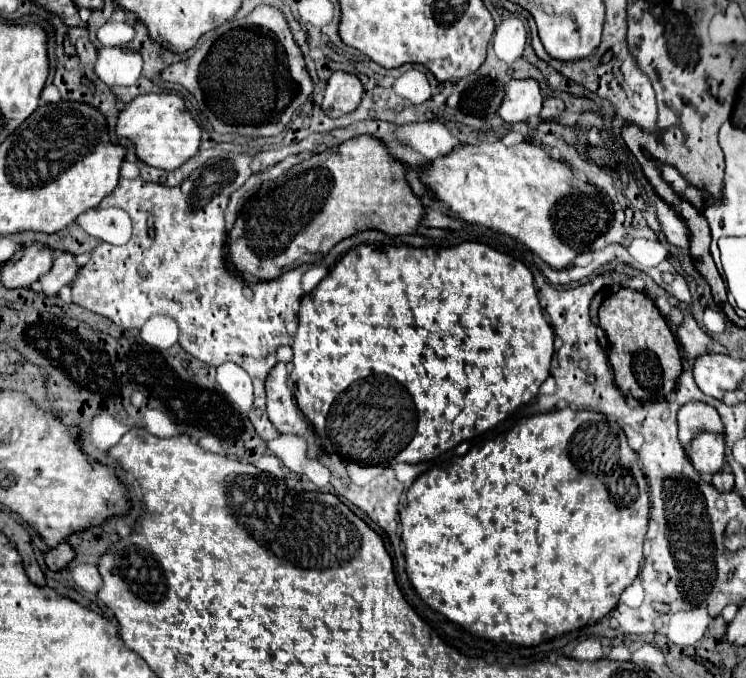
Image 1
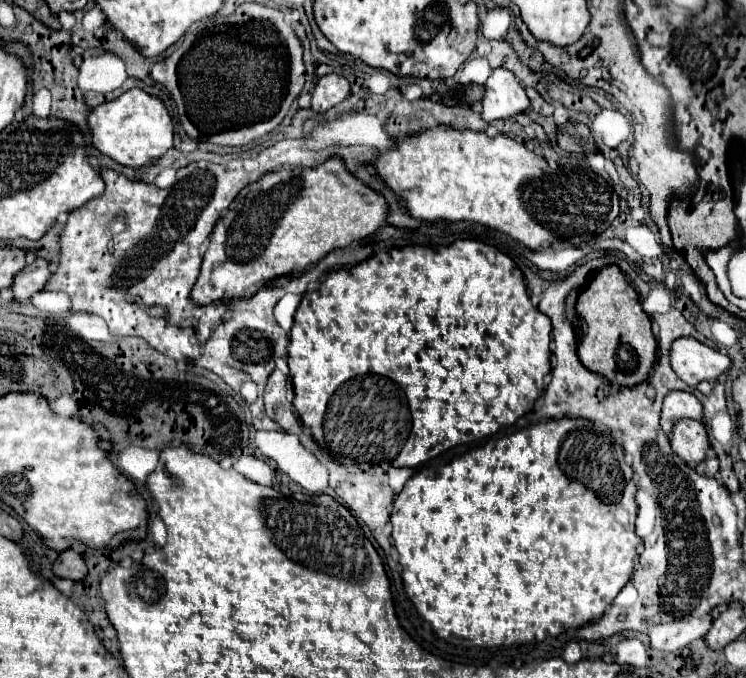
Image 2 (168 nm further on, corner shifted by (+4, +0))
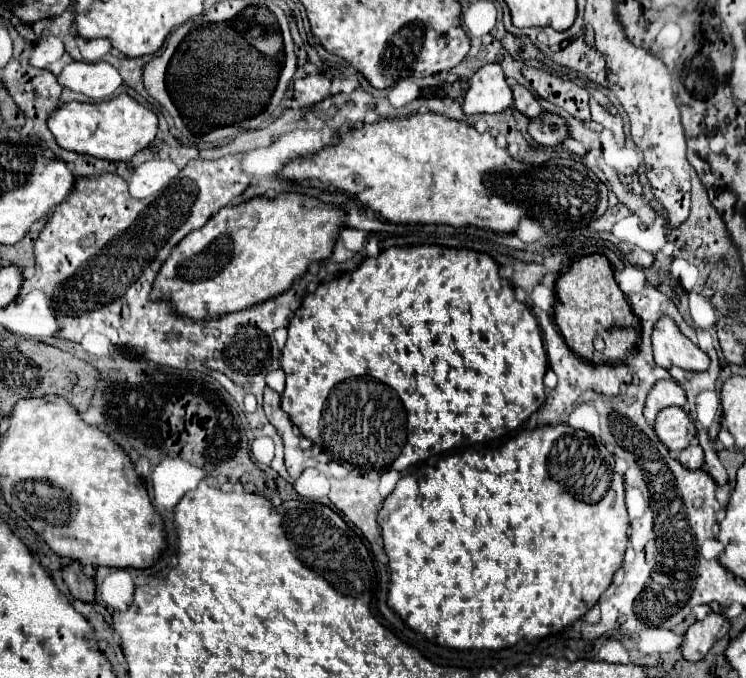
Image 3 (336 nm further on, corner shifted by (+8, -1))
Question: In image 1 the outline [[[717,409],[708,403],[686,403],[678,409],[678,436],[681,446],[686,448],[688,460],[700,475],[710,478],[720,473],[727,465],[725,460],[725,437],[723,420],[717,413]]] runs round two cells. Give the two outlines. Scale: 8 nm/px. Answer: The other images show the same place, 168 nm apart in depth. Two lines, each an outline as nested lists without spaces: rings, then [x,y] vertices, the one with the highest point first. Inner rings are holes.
[[[686,403],[678,409],[678,436],[681,446],[687,448],[696,435],[711,432],[724,434],[723,420],[717,409],[708,403]]]
[[[711,432],[696,435],[686,448],[688,460],[700,475],[710,478],[727,465],[724,434]]]

